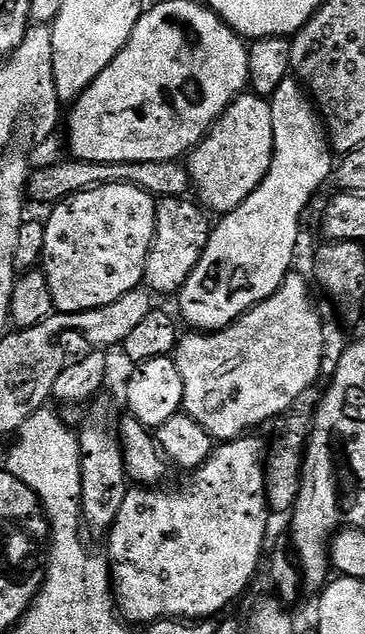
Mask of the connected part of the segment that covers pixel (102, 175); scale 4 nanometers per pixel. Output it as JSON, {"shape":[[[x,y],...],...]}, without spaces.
{"shape":[[[66,158],[63,164],[50,164],[47,168],[31,171],[28,181],[28,196],[39,200],[45,206],[53,206],[59,200],[69,200],[77,192],[83,192],[89,188],[99,188],[109,184],[127,184],[128,186],[140,186],[150,196],[155,198],[185,197],[191,191],[190,171],[185,163],[169,160],[168,162],[120,162],[109,164],[108,162],[84,162]]]}

